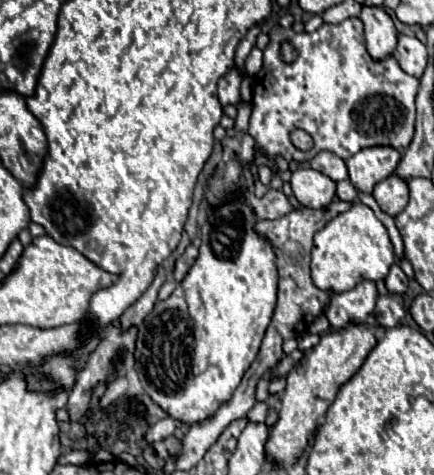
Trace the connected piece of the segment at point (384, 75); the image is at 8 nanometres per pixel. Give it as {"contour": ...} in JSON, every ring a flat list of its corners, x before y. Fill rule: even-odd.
{"contour":[[358,17,344,19,338,25,324,23,320,29,312,33,306,31,296,33,294,29,284,29,276,25,270,31,270,43,264,49,264,65,252,77,252,115,248,133,254,137,254,159,246,163,246,167,248,169,252,165,274,167,278,155,284,157,286,161,304,163,310,161,320,151,332,151,344,161,366,147,394,147,402,151,410,145,414,137,416,93,418,93,418,79,406,75,392,55,384,59,372,59,368,55,364,43,364,25],[282,41,290,41,296,47,298,59,294,63,284,63,280,59],[294,129,304,129,314,139,314,147,310,151,300,151,292,145,290,133]]}

